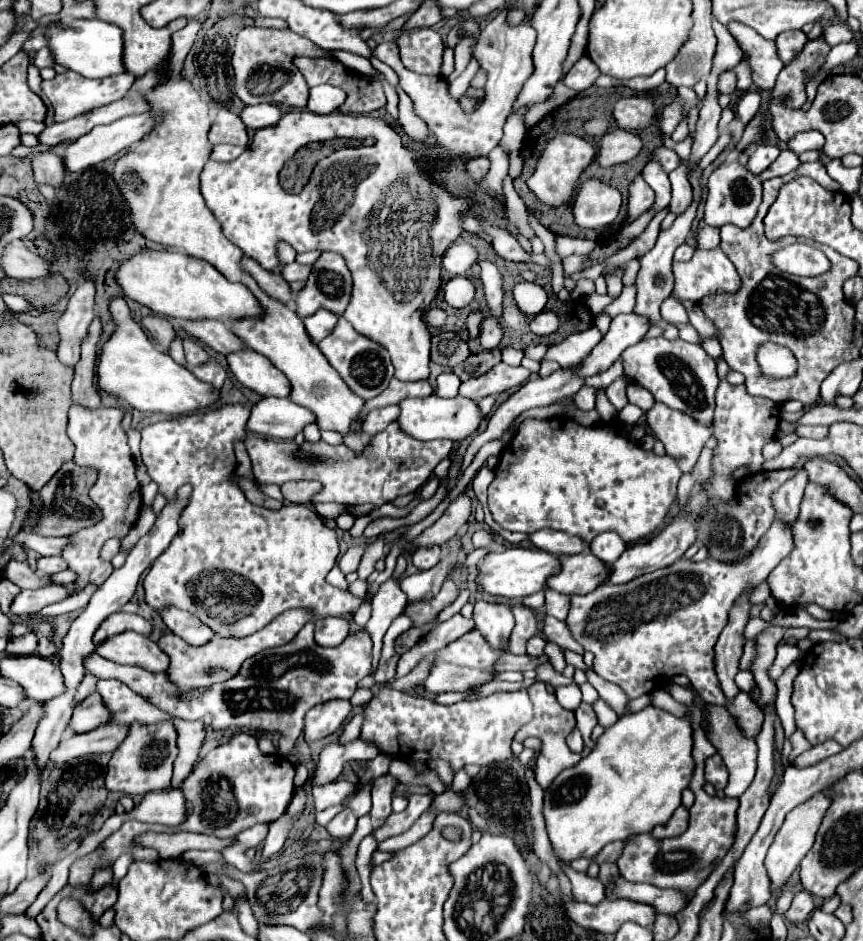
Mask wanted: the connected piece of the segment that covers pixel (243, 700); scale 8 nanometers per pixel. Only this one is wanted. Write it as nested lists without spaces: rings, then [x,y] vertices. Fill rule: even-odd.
[[[308,622],[288,644],[262,651],[261,654],[247,659],[241,672],[211,688],[201,688],[189,692],[187,696],[177,696],[177,688],[167,680],[165,674],[147,672],[137,666],[123,666],[101,658],[99,654],[89,654],[85,670],[99,680],[115,678],[127,684],[135,694],[147,698],[159,710],[183,718],[183,720],[205,720],[211,718],[211,728],[249,728],[261,732],[279,732],[281,748],[285,750],[295,744],[303,732],[305,714],[327,700],[351,698],[357,684],[373,674],[373,642],[367,630],[357,630],[341,646],[321,647],[314,640],[315,624]],[[277,670],[277,672],[275,672]],[[275,680],[287,686],[285,692],[275,692]]]

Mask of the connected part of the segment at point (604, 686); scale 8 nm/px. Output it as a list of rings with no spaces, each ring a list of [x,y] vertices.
[[[585,670],[585,674],[587,674],[589,684],[599,692],[599,696],[621,716],[625,712],[625,706],[627,706],[625,692],[619,686],[611,684],[611,682],[605,682],[603,678],[599,678],[593,670]]]

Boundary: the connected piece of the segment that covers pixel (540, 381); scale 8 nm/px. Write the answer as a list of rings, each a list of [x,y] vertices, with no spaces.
[[[557,370],[557,372],[553,372],[551,376],[547,376],[547,378],[533,378],[533,380],[529,380],[529,382],[525,382],[515,394],[511,394],[493,414],[491,414],[491,418],[489,418],[489,424],[487,424],[487,430],[485,432],[481,432],[477,438],[473,438],[473,442],[471,442],[471,446],[467,448],[467,452],[465,452],[465,458],[463,458],[463,466],[461,466],[461,470],[465,470],[469,464],[471,464],[471,460],[473,460],[473,456],[477,454],[477,450],[485,444],[485,442],[489,442],[489,440],[497,440],[497,438],[501,438],[501,434],[509,428],[509,424],[521,414],[521,412],[525,412],[525,410],[529,410],[529,408],[537,408],[537,406],[549,406],[549,404],[555,404],[557,400],[563,400],[563,398],[569,398],[569,396],[575,396],[577,392],[579,392],[579,388],[583,386],[583,380],[581,378],[577,378],[577,376],[573,376],[569,370]]]

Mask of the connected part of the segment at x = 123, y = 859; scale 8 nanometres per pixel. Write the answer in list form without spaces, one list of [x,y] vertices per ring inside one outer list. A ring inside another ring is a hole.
[[[123,854],[123,856],[120,856],[112,866],[113,879],[120,880],[123,878],[127,874],[128,868],[132,862],[133,858],[131,854]]]

